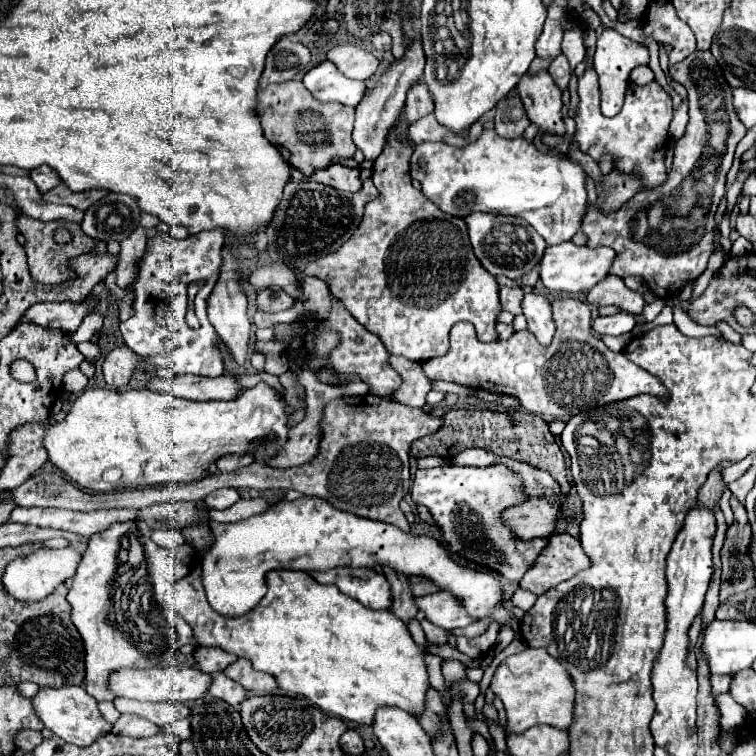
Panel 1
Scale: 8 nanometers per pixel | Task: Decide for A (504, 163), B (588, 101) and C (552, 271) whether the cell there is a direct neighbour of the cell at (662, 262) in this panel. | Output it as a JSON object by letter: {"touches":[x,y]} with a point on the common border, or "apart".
{"A":{"touches":[585,215]},"B":{"touches":[660,184]},"C":{"touches":[608,247]}}

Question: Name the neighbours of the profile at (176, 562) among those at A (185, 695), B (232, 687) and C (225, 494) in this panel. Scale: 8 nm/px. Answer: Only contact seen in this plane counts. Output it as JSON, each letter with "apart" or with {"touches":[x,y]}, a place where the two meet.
{"A":{"touches":[122,668]},"B":"apart","C":"apart"}

